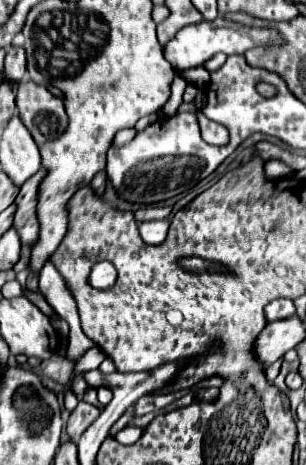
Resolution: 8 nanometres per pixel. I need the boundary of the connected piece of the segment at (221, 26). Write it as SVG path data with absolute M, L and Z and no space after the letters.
M217 17L215 21L201 21L201 23L183 27L165 45L165 57L167 57L167 61L171 61L171 65L177 71L185 71L185 69L193 69L193 67L203 65L215 53L225 53L225 55L239 53L241 55L241 53L245 53L247 49L251 49L255 45L273 45L275 43L281 43L281 37L274 29L251 29L251 27L227 21L223 17Z

